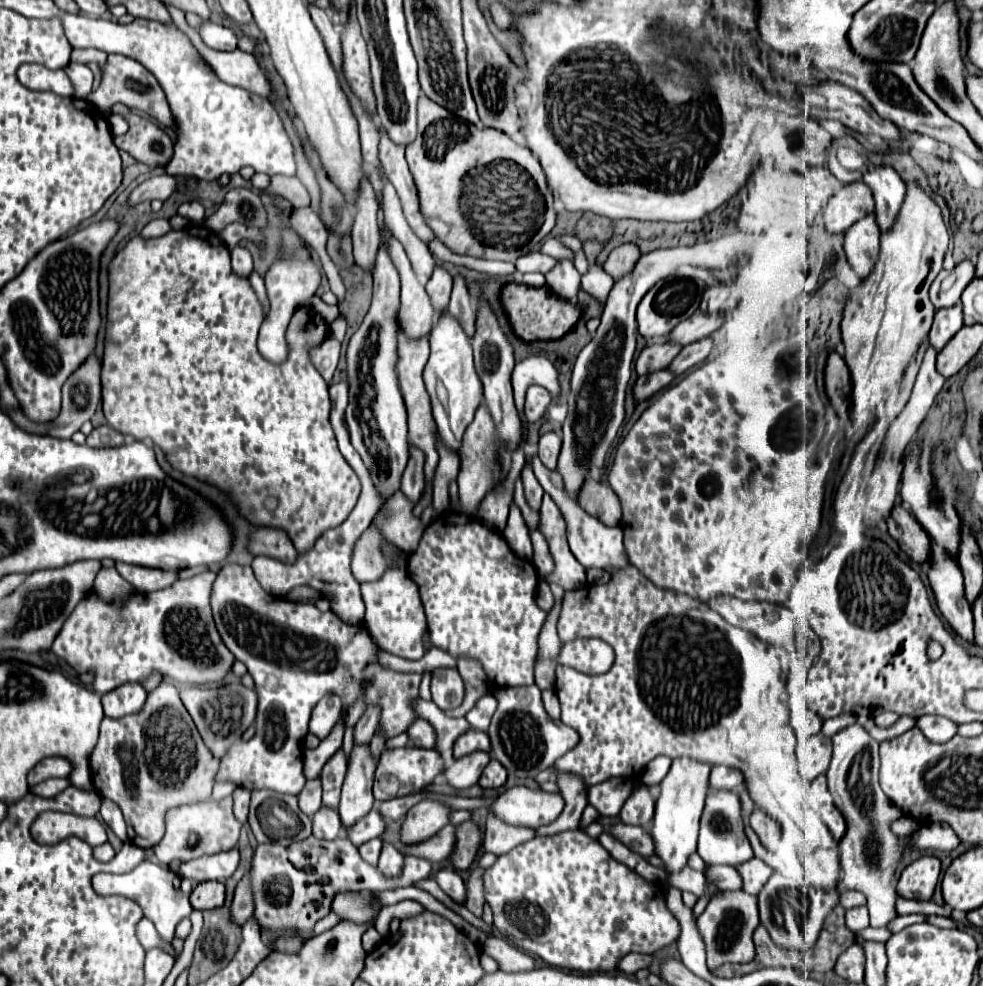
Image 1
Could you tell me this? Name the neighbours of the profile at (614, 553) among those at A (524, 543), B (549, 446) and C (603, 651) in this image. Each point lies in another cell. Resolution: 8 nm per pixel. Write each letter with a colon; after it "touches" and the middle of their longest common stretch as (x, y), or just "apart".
A: apart
B: touches (543, 463)
C: apart

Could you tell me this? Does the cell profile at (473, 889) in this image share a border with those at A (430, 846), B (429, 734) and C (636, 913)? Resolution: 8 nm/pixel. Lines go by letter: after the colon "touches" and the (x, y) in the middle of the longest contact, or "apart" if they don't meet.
A: apart
B: apart
C: touches (483, 887)

